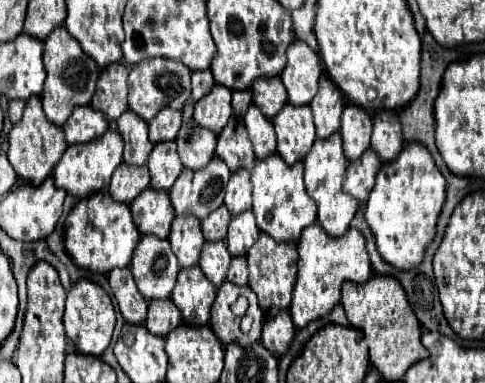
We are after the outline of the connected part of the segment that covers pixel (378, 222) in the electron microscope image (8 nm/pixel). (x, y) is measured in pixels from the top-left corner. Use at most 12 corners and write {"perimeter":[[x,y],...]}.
{"perimeter":[[426,146],[384,162],[366,202],[380,256],[410,270],[446,200]]}

